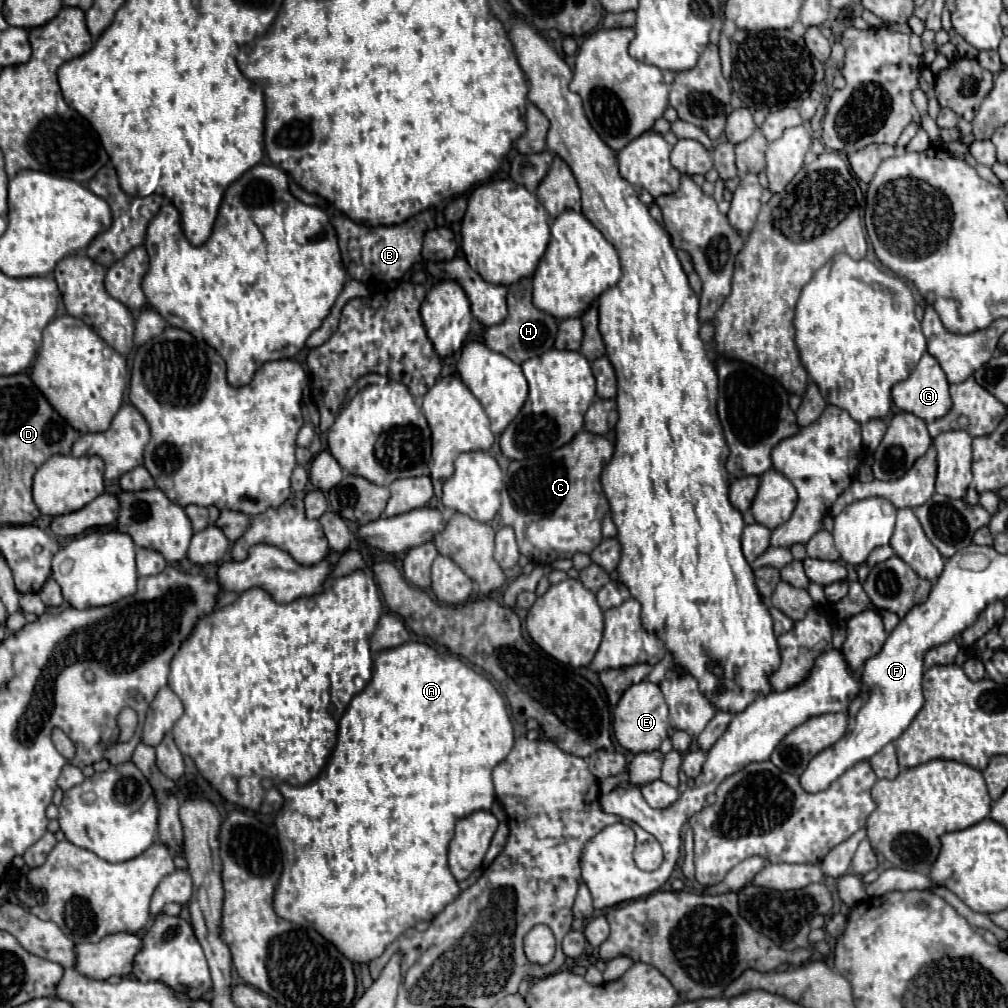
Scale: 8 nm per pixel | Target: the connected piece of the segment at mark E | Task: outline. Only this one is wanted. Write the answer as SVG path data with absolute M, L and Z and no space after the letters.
M641 681L639 685L631 685L631 689L623 693L613 713L613 733L619 745L627 751L643 753L659 749L661 741L669 735L669 709L659 685L651 681Z

